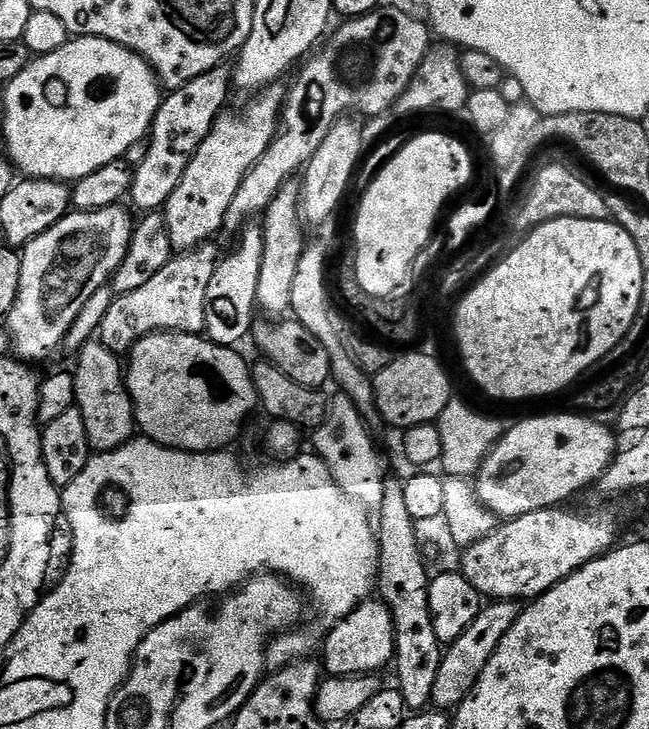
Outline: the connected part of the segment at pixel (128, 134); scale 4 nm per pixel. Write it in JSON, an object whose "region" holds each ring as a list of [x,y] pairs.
{"region":[[[93,36],[69,39],[62,50],[35,57],[18,78],[8,81],[3,92],[4,144],[15,171],[33,180],[65,182],[86,178],[86,174],[127,157],[128,151],[147,137],[162,99],[162,85],[152,65],[129,48]]]}

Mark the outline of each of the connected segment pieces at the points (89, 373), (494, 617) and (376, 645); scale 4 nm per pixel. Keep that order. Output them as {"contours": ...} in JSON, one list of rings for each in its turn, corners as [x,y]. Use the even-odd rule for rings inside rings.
{"contours":[[[[93,338],[75,353],[74,390],[75,407],[82,414],[86,424],[88,447],[93,453],[109,452],[127,444],[137,431],[136,409],[132,407],[132,396],[128,392],[122,360],[117,353],[109,350],[99,339]],[[133,431],[133,432],[132,432]]],[[[493,601],[481,607],[478,618],[466,628],[460,638],[447,645],[445,652],[441,655],[437,679],[434,681],[431,694],[433,707],[440,710],[459,707],[464,697],[475,686],[482,670],[488,665],[489,658],[500,644],[501,638],[505,636],[507,630],[510,630],[510,626],[520,616],[521,611],[521,605],[515,601]]],[[[369,598],[358,605],[345,620],[335,621],[331,625],[328,637],[324,640],[324,660],[322,668],[328,676],[362,676],[376,674],[393,663],[394,626],[392,615],[387,606],[379,599]]]]}

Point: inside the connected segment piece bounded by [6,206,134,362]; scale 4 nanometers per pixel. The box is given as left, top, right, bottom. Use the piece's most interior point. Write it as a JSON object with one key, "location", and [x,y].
{"location":[59,271]}

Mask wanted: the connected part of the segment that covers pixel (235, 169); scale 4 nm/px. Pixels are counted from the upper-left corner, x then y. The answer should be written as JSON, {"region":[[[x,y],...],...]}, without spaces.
{"region":[[[283,83],[269,84],[253,95],[256,97],[241,116],[231,110],[220,113],[202,146],[198,146],[194,158],[190,158],[190,166],[186,166],[182,182],[178,182],[174,194],[170,194],[163,206],[162,215],[173,253],[190,252],[211,241],[212,235],[223,229],[226,210],[230,210],[230,202],[234,202],[234,194],[238,194],[242,178],[246,178],[254,162],[258,162],[258,158],[266,154],[270,142],[274,142],[280,128],[280,110],[284,106],[285,95]]]}

